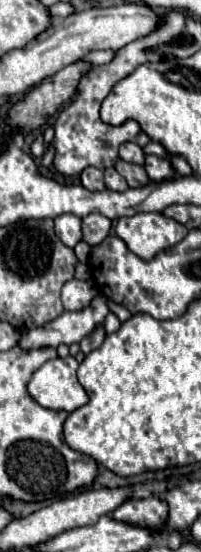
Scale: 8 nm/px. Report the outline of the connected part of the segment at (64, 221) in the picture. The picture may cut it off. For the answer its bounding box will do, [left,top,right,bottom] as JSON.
[55,214,81,248]

